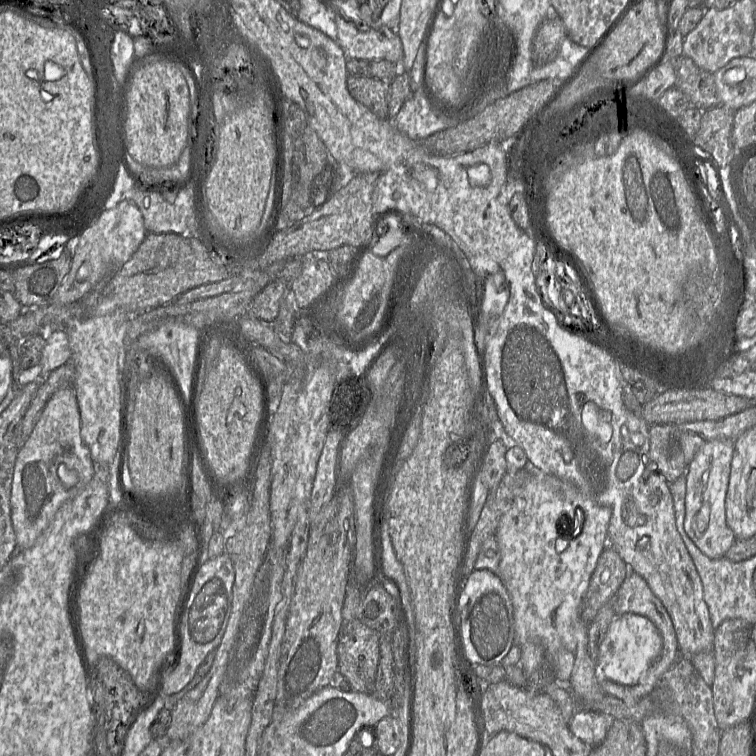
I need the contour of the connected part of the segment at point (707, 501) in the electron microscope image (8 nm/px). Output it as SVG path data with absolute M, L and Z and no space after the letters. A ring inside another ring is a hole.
M715 439L705 443L688 464L684 530L695 545L708 557L723 558L736 537L726 521L726 494L731 461L734 454L733 439Z

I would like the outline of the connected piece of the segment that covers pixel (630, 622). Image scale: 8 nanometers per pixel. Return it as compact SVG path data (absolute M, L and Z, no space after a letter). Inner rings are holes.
M627 613L611 622L599 646L596 663L601 676L619 684L635 685L659 658L662 649L663 640L653 622L642 615Z

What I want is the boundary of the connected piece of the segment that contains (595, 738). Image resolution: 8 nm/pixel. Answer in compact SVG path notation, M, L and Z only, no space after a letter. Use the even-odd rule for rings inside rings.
M577 709L568 727L587 746L595 747L605 740L611 720L592 709Z

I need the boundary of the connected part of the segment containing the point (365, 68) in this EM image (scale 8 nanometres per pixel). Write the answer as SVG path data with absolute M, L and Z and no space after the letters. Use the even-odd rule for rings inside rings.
M347 59L347 89L360 104L371 110L381 119L388 118L387 94L390 81L384 81L370 75L370 65L366 60Z

